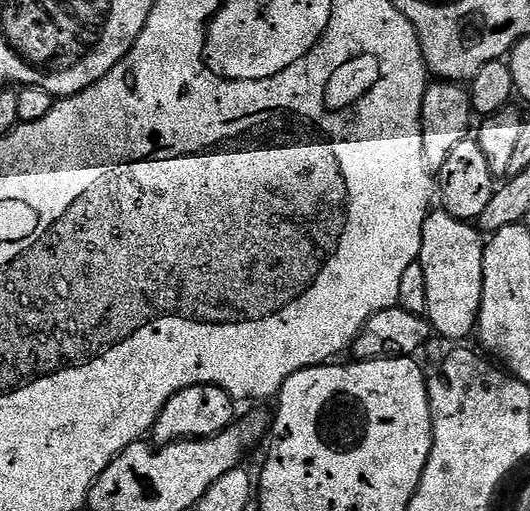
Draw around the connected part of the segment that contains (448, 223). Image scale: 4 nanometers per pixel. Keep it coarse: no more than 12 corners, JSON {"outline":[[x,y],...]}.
{"outline":[[444,210],[423,222],[425,316],[445,340],[474,335],[486,241]]}

